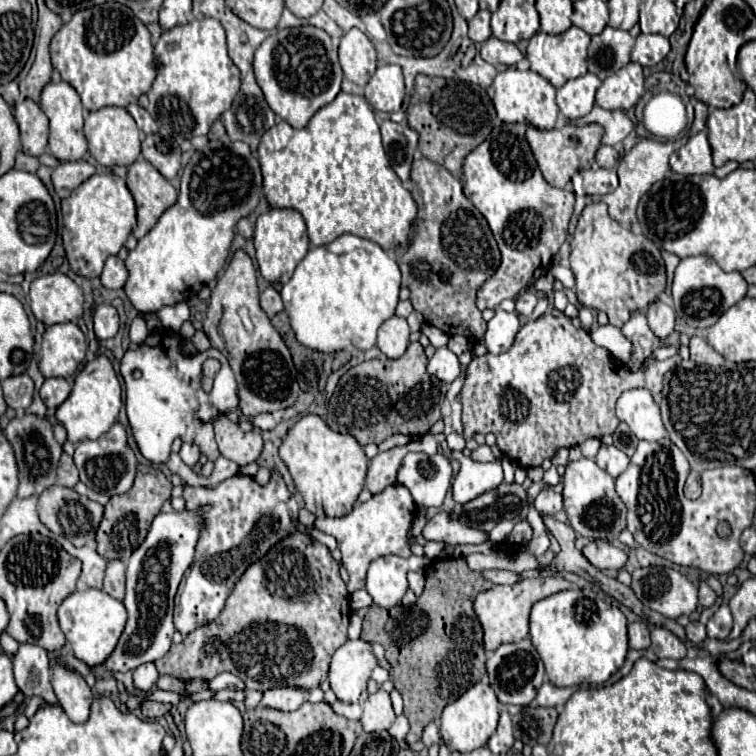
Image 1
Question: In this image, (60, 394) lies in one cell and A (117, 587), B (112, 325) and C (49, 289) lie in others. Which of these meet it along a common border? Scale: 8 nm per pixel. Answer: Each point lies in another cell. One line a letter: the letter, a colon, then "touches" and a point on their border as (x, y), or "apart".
A: apart
B: apart
C: apart

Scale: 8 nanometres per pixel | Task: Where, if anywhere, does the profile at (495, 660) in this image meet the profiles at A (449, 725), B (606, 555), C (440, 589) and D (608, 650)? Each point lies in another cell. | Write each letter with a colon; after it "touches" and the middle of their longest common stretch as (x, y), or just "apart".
A: touches (493, 692)
B: apart
C: touches (485, 666)
D: touches (538, 655)

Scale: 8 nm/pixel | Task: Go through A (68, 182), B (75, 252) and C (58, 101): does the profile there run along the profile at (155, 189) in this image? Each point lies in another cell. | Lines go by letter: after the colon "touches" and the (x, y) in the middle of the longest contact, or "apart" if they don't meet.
A: apart
B: touches (134, 203)
C: apart

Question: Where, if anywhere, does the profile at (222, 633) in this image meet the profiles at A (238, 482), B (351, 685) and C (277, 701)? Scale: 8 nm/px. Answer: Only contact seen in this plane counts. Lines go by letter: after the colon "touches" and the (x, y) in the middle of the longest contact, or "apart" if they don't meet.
A: touches (237, 581)
B: touches (331, 657)
C: touches (286, 687)

